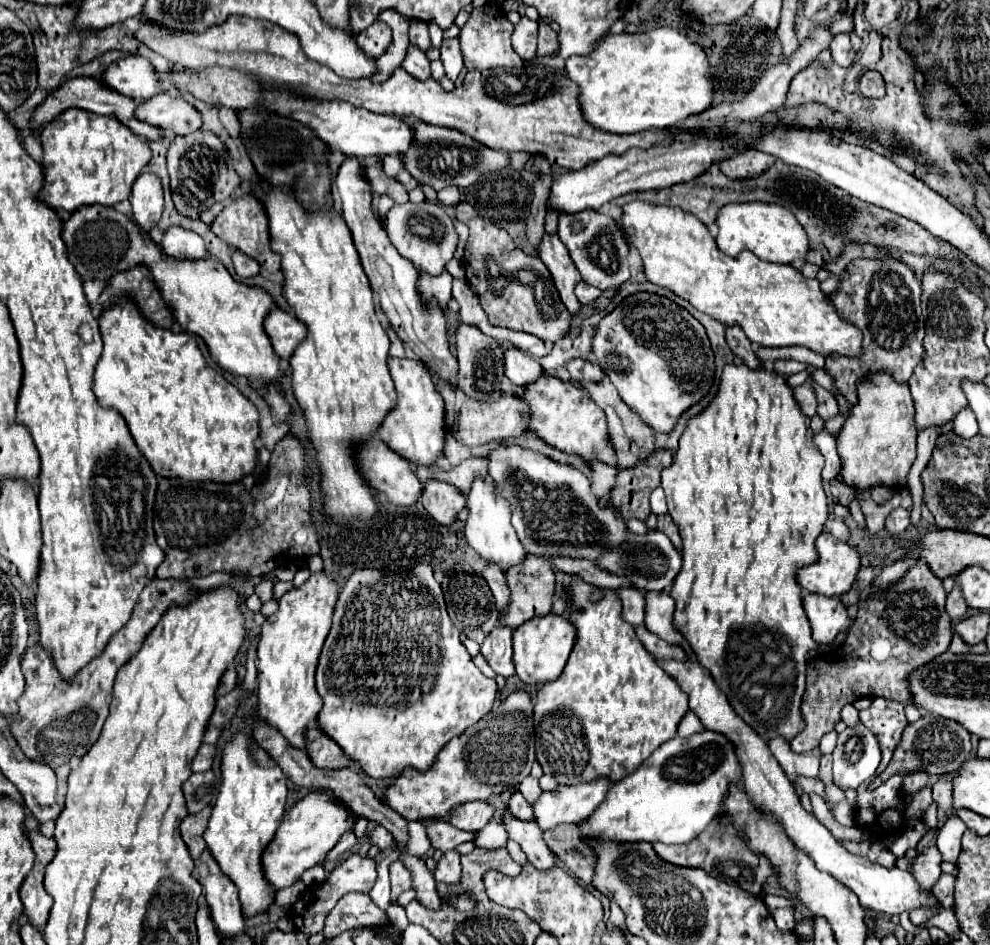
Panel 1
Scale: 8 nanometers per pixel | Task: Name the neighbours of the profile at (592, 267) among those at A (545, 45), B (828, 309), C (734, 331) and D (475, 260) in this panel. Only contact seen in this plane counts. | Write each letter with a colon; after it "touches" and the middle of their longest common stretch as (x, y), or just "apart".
A: apart
B: touches (625, 235)
C: apart
D: apart

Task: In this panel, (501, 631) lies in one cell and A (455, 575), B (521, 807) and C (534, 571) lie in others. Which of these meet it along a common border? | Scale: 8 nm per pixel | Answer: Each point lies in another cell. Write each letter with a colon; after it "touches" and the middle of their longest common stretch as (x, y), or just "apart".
A: touches (489, 633)
B: apart
C: touches (506, 625)

